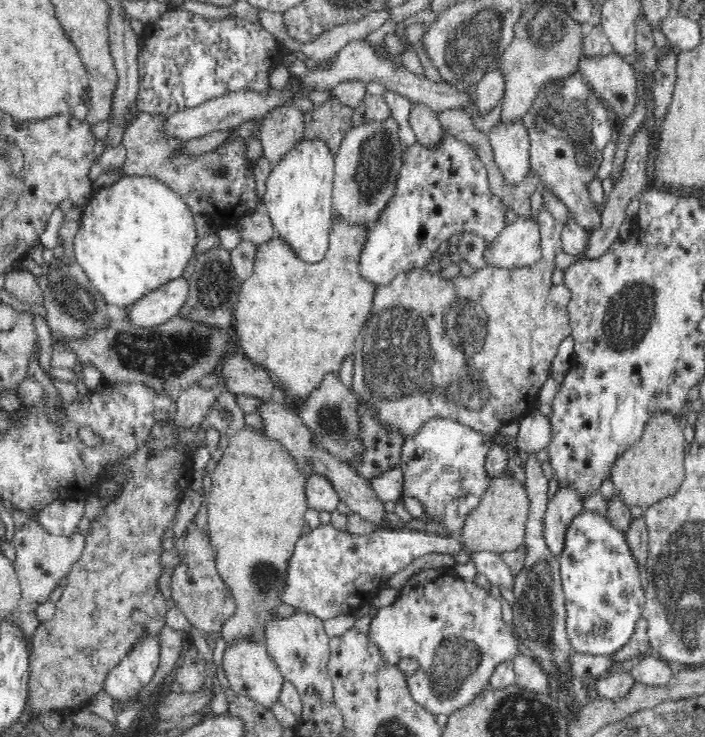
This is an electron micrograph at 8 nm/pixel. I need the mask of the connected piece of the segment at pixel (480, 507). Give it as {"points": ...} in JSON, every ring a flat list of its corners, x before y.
{"points":[[505,472,498,478,490,477,488,487,481,495,477,506,465,516,461,527,460,539,470,552,512,552,524,542,524,524,528,518,528,493,524,485,514,477,508,477]]}

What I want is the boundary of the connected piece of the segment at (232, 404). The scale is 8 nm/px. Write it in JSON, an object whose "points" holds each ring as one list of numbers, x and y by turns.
{"points":[[226,390,220,393,211,404,208,412,201,421,201,428,218,430,228,438,236,431,246,426,245,412,238,406,236,395]]}

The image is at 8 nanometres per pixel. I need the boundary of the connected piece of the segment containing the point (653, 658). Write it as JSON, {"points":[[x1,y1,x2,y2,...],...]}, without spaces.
{"points":[[650,652,632,668,631,676,635,682,652,687,666,685,672,679,673,672,668,662]]}

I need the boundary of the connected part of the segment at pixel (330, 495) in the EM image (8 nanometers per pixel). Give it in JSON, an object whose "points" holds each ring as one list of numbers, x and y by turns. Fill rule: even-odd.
{"points":[[311,473,305,484,305,495,308,508,314,508,319,512,327,510,332,512,341,501,334,485,324,476]]}

